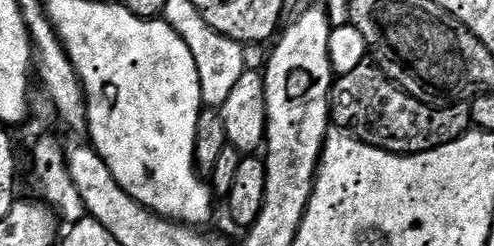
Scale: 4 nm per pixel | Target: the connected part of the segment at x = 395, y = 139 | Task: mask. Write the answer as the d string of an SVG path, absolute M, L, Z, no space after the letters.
M372 63L350 71L350 75L336 77L332 86L330 117L335 128L345 129L359 141L391 153L429 153L463 137L473 124L471 108L464 103L416 108L420 108L416 98L399 85L392 84L388 76Z

